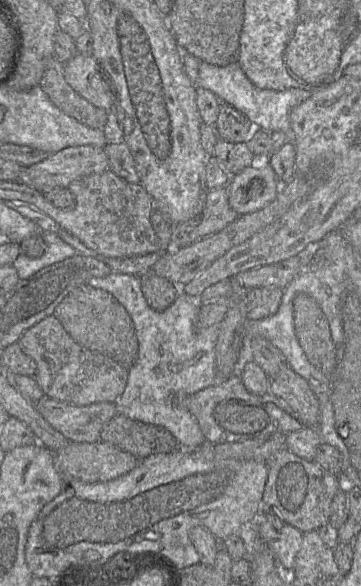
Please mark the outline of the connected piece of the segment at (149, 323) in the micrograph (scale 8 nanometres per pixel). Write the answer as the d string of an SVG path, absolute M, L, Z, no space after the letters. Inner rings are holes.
M111 272L105 277L90 277L87 284L102 289L113 295L130 315L139 344L137 362L128 370L127 384L123 393L114 402L117 413L130 419L167 429L182 447L196 447L206 439L195 416L185 407L175 406L176 397L188 397L204 388L218 384L216 370L216 343L220 325L200 327L197 323L198 313L203 305L200 296L193 297L179 294L174 303L164 311L152 309L141 290L140 276Z

